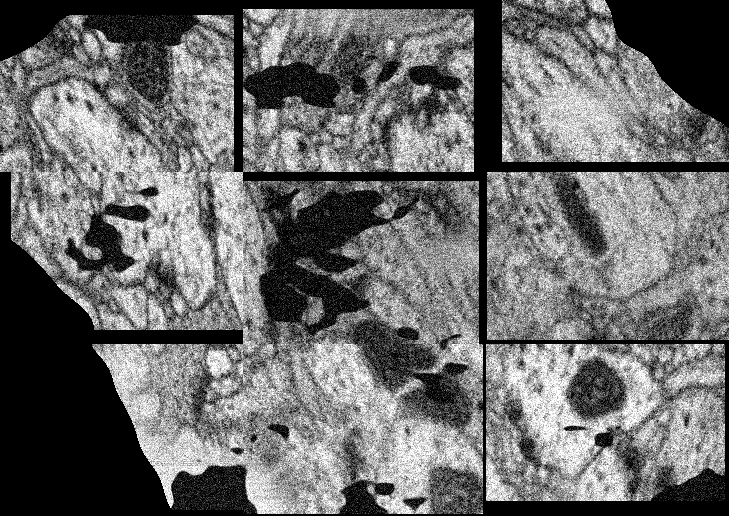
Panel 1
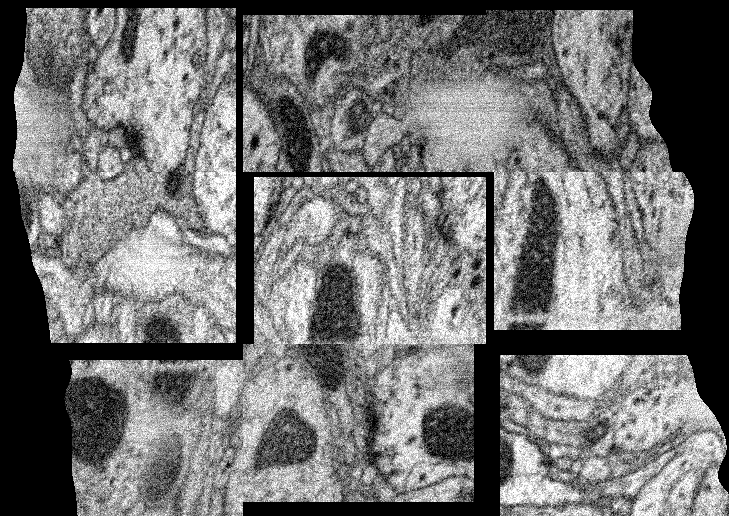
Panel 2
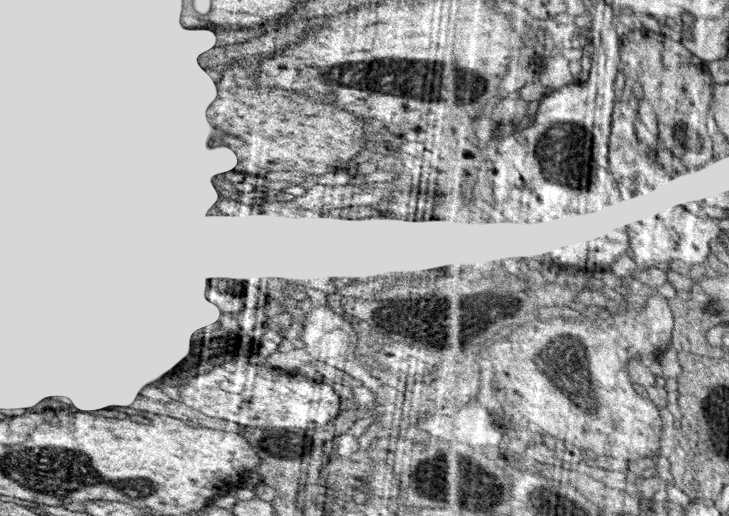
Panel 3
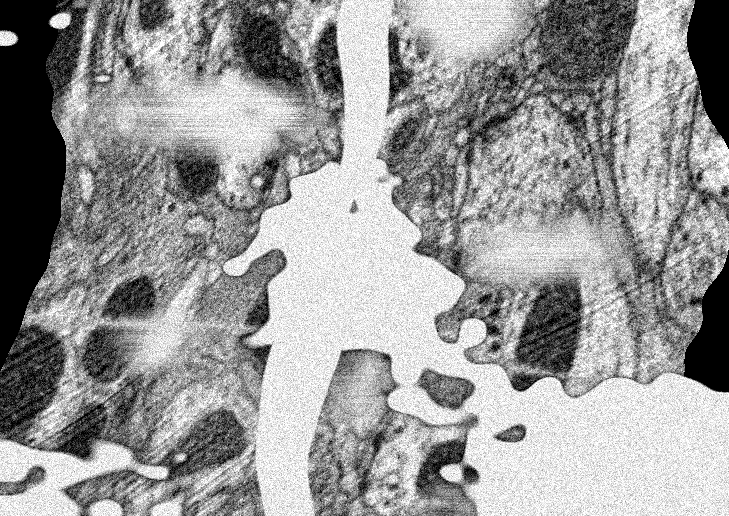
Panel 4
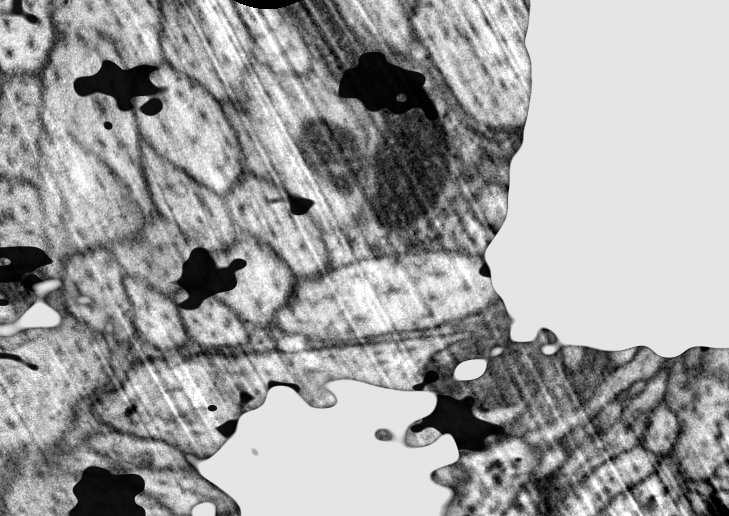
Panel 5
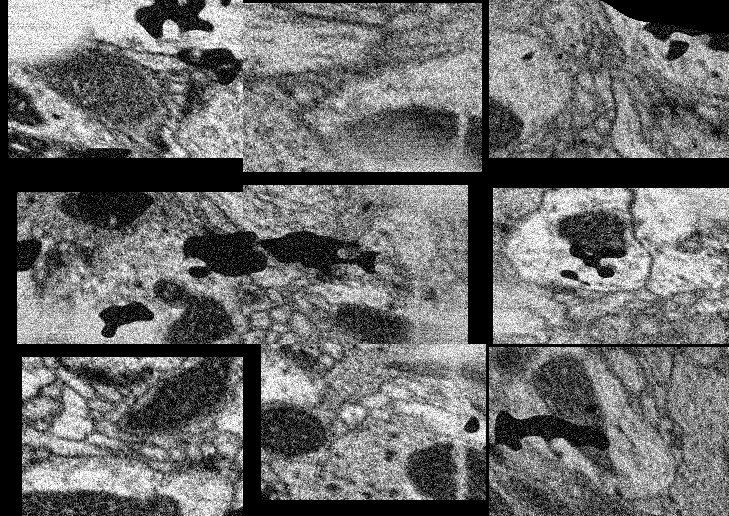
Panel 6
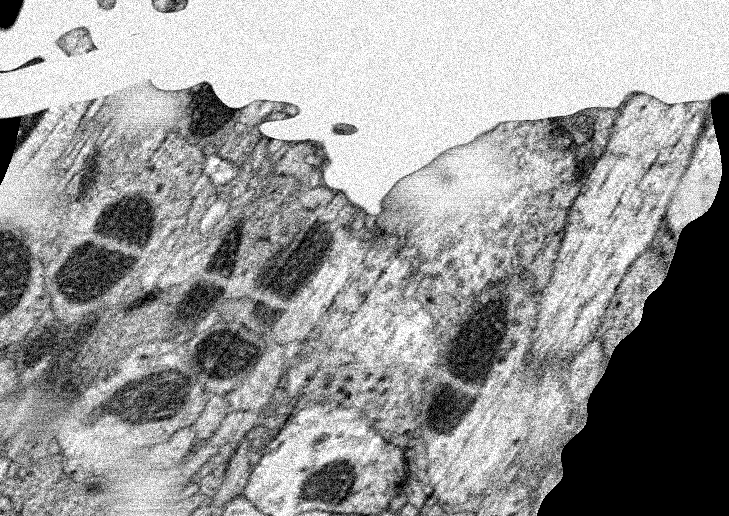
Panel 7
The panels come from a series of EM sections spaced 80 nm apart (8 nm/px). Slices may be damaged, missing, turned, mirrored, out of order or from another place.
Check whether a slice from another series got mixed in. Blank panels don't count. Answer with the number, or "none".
5

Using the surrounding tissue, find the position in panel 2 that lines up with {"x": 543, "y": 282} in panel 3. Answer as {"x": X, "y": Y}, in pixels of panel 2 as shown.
{"x": 358, "y": 415}

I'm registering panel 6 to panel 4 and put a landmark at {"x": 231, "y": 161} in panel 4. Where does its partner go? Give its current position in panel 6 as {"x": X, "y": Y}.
{"x": 293, "y": 392}

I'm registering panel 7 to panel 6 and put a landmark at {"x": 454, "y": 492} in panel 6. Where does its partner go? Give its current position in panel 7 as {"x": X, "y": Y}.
{"x": 99, "y": 232}

